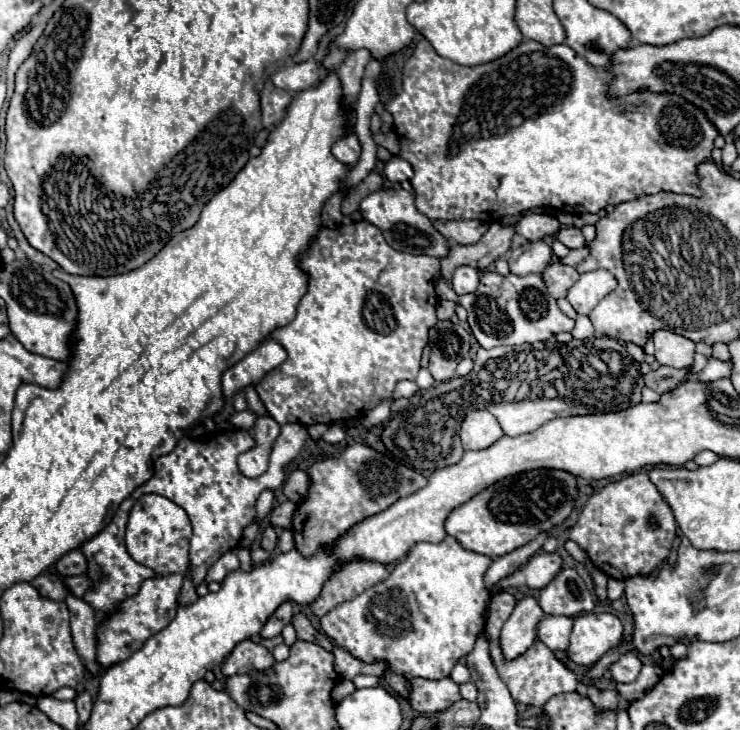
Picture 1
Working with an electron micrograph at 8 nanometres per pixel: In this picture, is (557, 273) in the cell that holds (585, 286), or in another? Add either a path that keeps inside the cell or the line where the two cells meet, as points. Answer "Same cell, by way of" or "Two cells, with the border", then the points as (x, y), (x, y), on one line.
Two cells, with the border (566, 298), (568, 291), (573, 287), (573, 284), (575, 284), (575, 282), (579, 280), (580, 273)

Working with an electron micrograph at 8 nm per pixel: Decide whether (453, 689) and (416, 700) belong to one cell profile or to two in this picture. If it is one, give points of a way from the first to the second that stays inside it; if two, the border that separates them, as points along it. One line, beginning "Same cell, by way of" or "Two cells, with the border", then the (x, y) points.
Same cell, by way of (422, 690)

